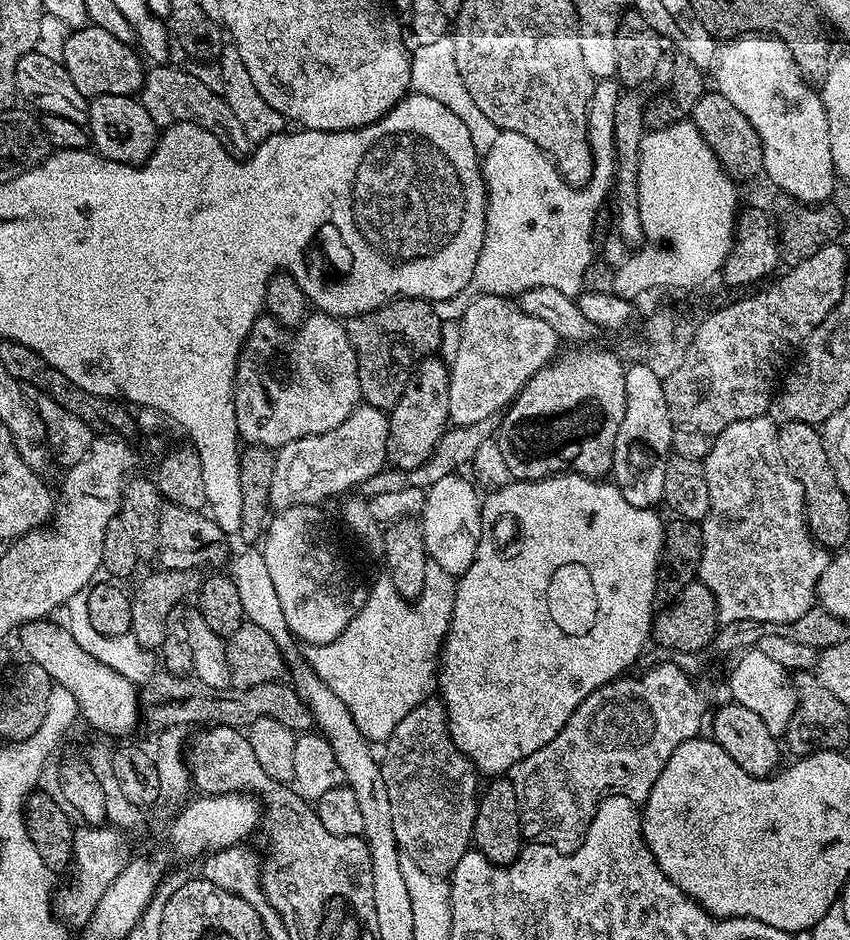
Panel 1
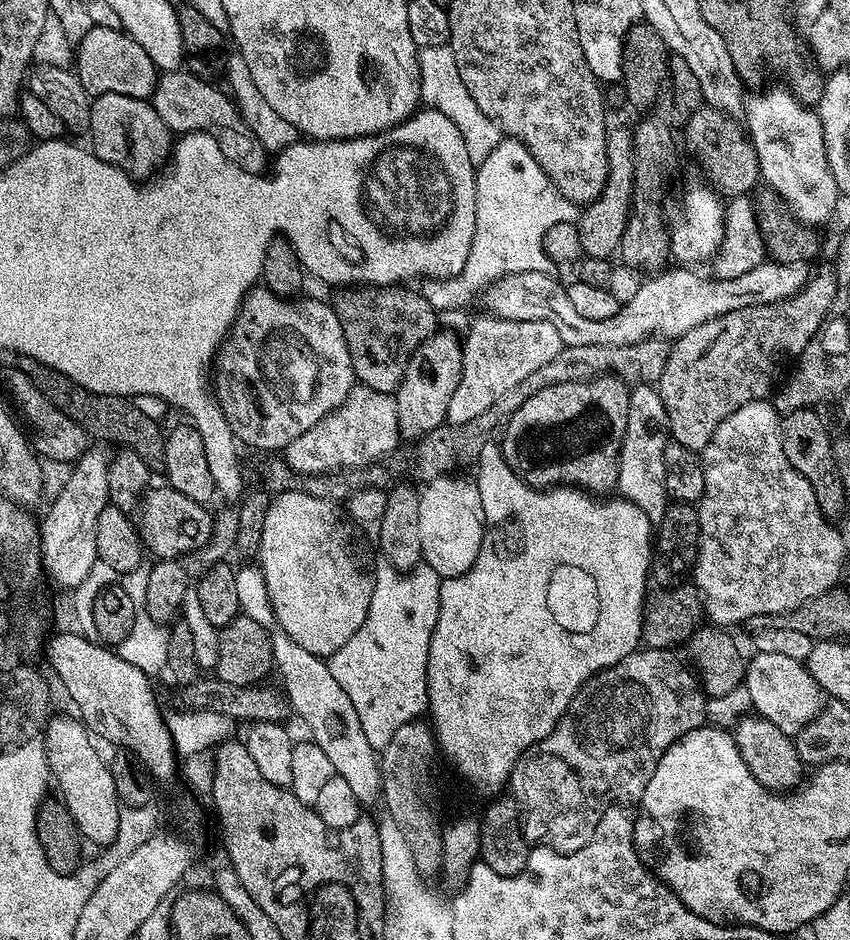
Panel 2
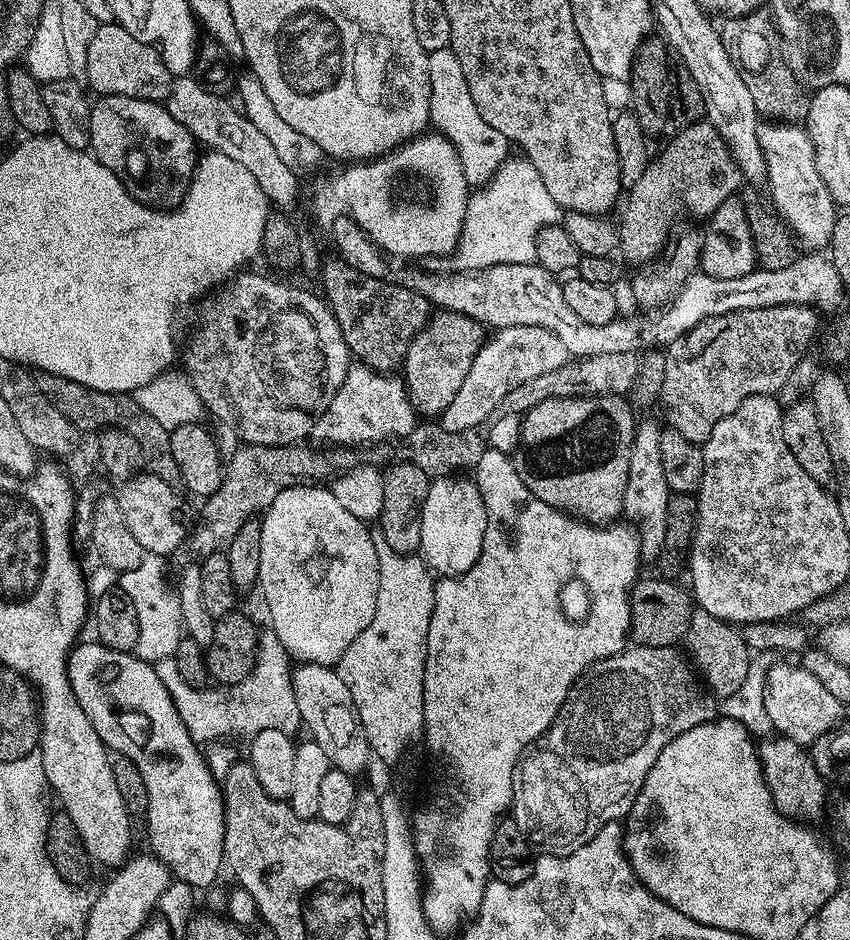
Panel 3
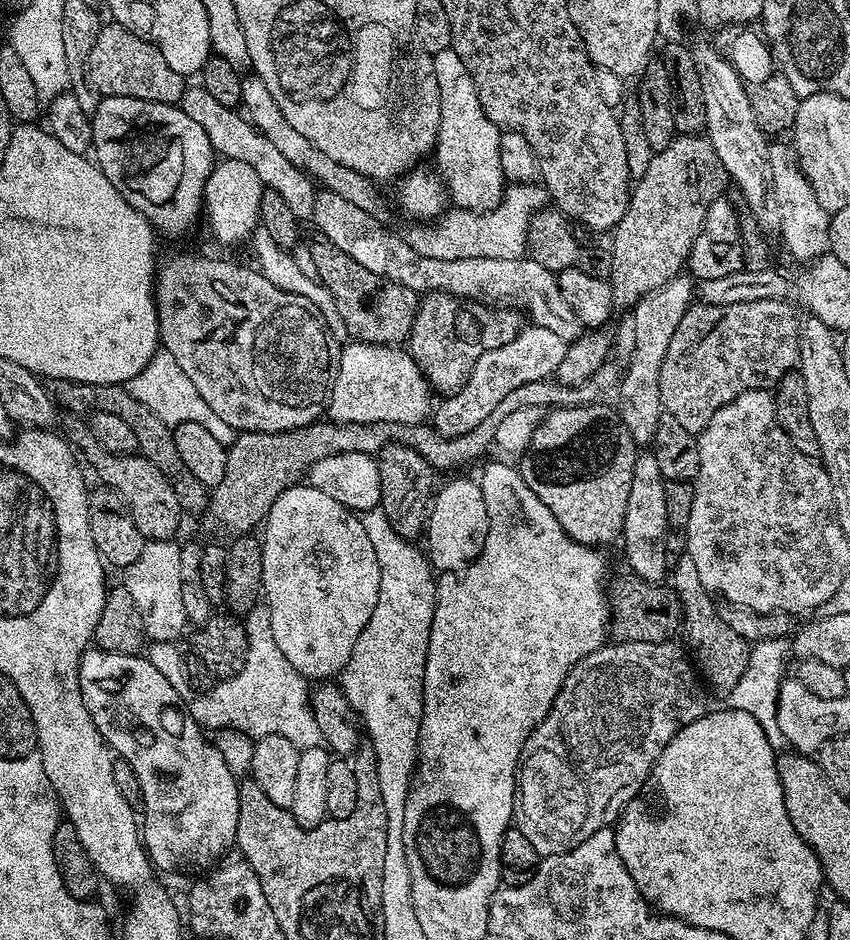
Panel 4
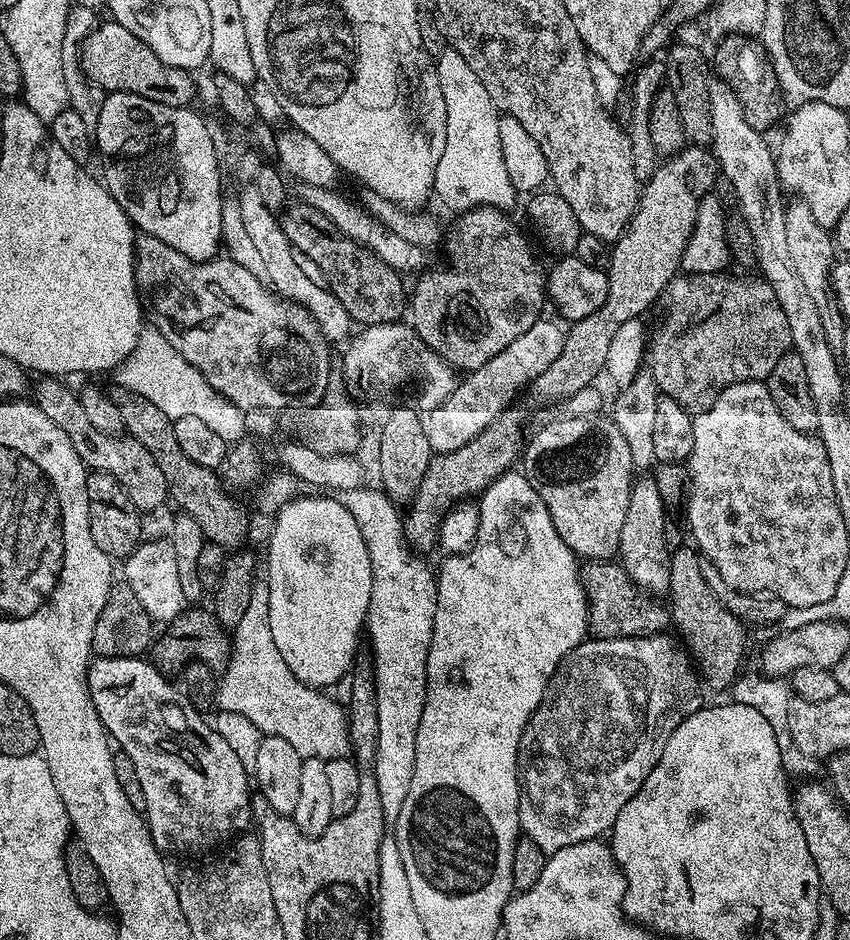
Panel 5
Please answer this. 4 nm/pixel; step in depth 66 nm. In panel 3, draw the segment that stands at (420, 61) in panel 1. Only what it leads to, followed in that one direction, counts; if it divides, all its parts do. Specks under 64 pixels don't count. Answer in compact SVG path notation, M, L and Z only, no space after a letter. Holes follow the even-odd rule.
M451 47L428 53L428 73L431 127L454 146L468 184L481 187L490 181L506 159L505 138L498 130L494 130L494 126L490 126L490 122L482 118L482 114L478 114L474 98L470 98L470 86L466 86L466 74L462 74L462 66Z

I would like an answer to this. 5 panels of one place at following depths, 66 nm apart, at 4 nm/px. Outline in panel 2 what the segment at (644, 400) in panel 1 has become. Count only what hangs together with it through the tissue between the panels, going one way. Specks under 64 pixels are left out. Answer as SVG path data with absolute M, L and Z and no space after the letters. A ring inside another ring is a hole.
M641 382L628 393L630 406L626 418L626 434L622 438L622 450L618 462L618 482L615 491L630 501L646 518L660 521L668 509L670 497L666 490L666 446L670 442L666 406L662 406L659 391L651 383Z

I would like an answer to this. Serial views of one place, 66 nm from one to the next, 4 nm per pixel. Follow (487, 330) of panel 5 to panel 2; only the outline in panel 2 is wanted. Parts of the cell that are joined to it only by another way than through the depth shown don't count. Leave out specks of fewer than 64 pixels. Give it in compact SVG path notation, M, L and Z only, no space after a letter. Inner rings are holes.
M438 330L430 338L426 338L426 342L418 346L418 350L414 350L402 382L394 393L401 441L418 441L430 434L430 430L446 423L450 398L454 398L454 390L458 390L458 382L462 378L463 361L464 349L458 336L456 340L454 333L444 330Z

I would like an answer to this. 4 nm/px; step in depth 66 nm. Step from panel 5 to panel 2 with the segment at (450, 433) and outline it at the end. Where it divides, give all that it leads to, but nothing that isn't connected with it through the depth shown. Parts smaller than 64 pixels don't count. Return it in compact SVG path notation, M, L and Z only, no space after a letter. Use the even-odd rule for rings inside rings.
M483 314L468 328L468 337L463 337L464 361L462 362L462 378L458 382L458 390L454 390L454 398L450 398L450 410L447 423L462 424L478 418L478 414L486 414L504 392L514 390L522 378L534 374L534 370L542 370L552 361L560 349L565 347L562 338L558 338L558 330L550 326L550 322L514 322L501 316Z

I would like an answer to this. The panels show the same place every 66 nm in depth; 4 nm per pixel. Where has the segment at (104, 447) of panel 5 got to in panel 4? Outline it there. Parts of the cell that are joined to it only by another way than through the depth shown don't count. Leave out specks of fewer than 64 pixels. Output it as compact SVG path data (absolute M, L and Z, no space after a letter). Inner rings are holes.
M72 418L68 424L66 436L79 449L82 456L82 451L84 451L83 459L86 464L86 459L88 459L89 466L96 471L96 476L100 479L97 481L101 485L113 488L124 499L130 518L134 518L134 526L138 526L145 541L166 540L176 536L176 527L180 524L182 509L166 474L162 474L158 466L154 466L145 456L139 454L116 456L108 452L92 437L92 431L88 428L87 423L80 418Z

